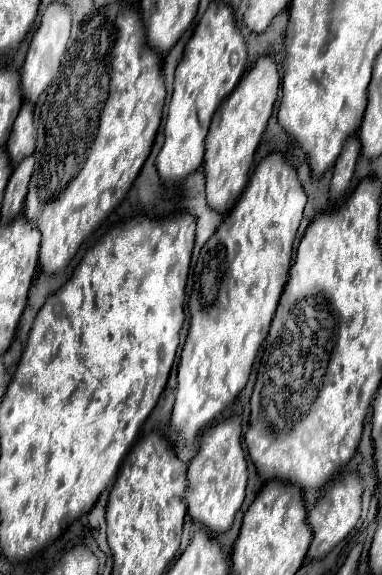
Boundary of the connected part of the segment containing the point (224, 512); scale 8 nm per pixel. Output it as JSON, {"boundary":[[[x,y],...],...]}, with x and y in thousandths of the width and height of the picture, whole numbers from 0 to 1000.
{"boundary":[[[615,722],[531,753],[521,788],[495,805],[490,850],[479,857],[495,899],[542,913],[563,927],[594,923],[641,868],[641,843],[647,802],[631,781],[631,729]]]}

